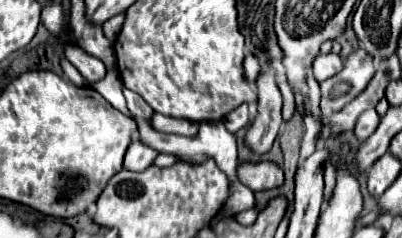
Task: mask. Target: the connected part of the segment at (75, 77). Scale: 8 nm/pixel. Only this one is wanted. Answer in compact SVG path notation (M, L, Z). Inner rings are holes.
M65 59L61 65L63 65L63 71L65 71L65 75L67 75L67 79L69 79L71 83L75 83L75 85L79 85L79 87L85 87L85 85L87 85L87 81L81 77L81 73L79 73L67 59Z

